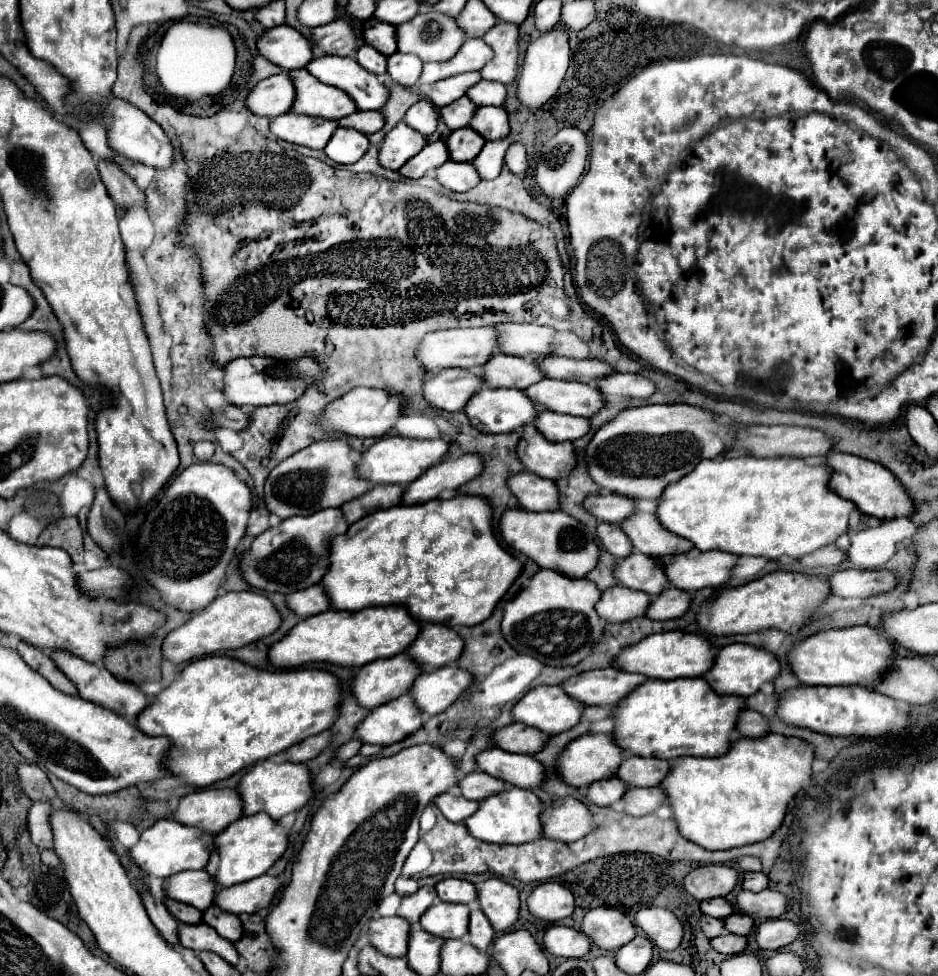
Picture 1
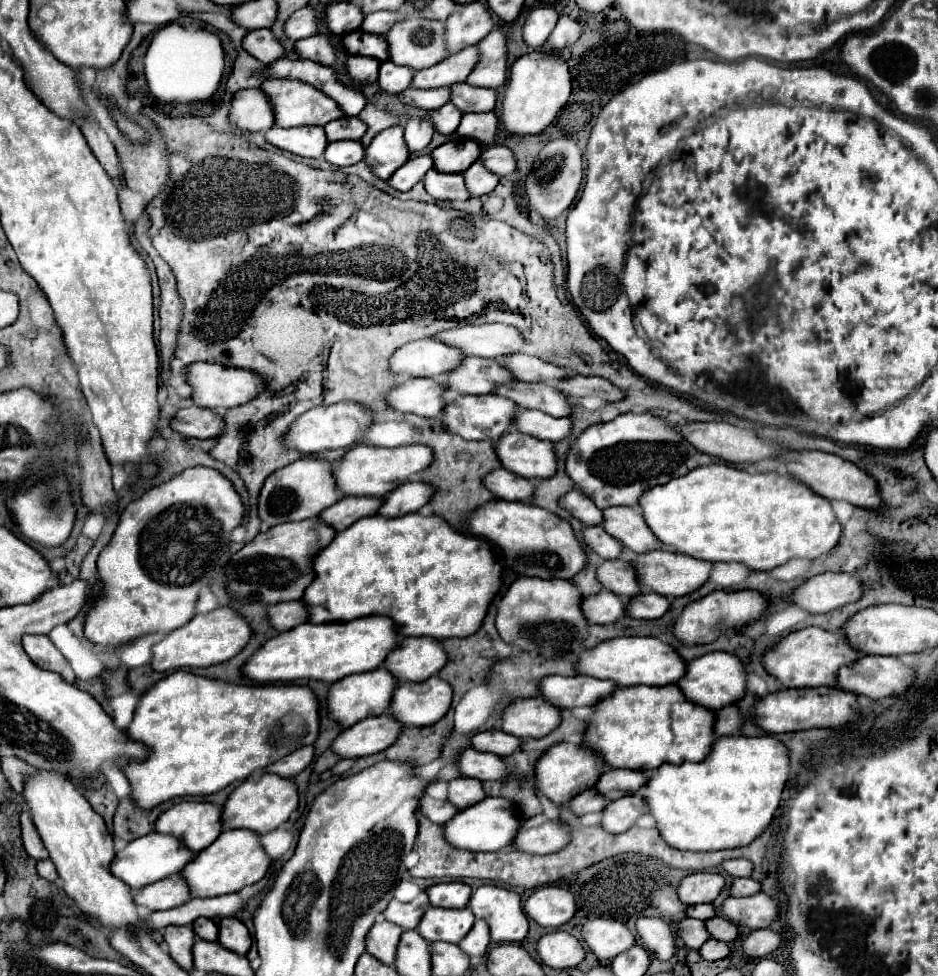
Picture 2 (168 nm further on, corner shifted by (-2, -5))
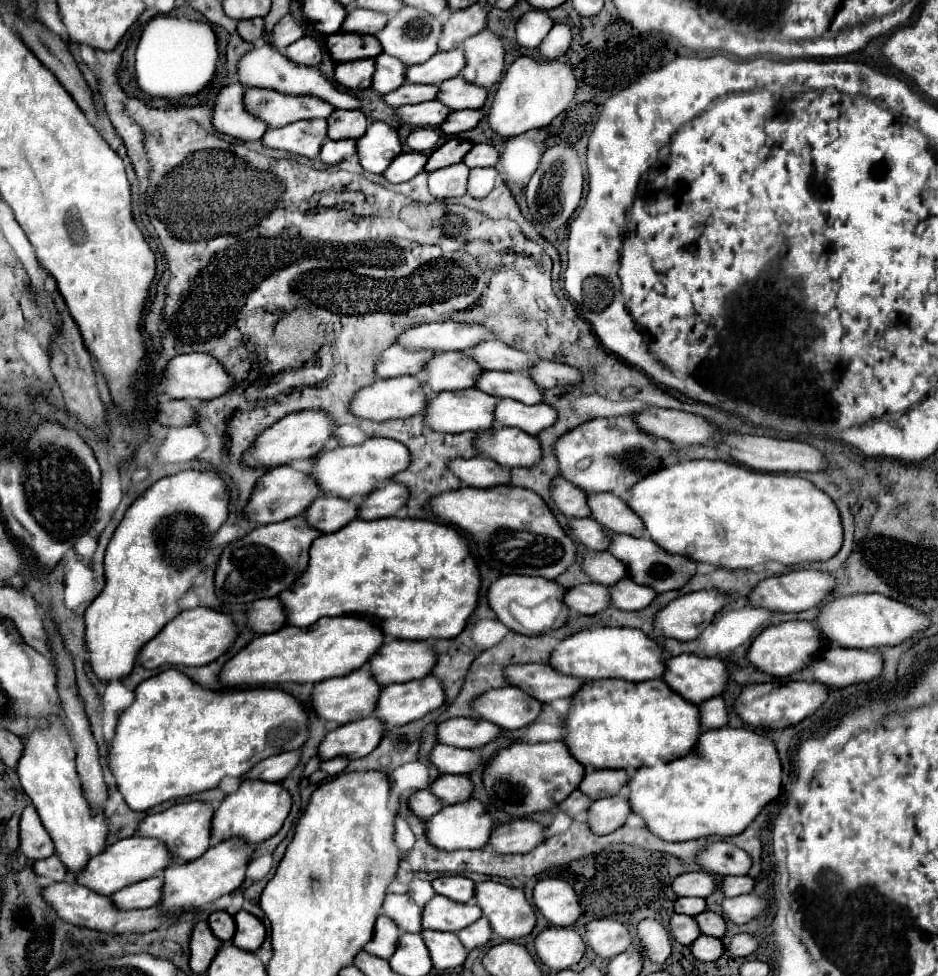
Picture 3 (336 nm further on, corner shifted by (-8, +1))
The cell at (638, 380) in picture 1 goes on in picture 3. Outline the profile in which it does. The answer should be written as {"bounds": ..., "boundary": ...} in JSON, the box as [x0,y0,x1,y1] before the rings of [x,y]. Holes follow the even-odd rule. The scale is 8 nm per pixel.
{"bounds":[528,358,582,388],"boundary":[[[538,358],[530,366],[528,376],[540,388],[554,388],[554,386],[560,386],[560,384],[578,384],[582,380],[580,372],[574,366],[552,362],[552,360],[542,360],[542,358]]]}

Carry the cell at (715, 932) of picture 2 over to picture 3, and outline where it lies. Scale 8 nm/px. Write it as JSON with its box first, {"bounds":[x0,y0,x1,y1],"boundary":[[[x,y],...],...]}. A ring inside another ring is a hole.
{"bounds":[694,912,726,938],"boundary":[[[704,912],[704,914],[698,914],[694,916],[698,928],[702,934],[706,936],[714,936],[714,938],[722,938],[724,932],[726,932],[726,920],[716,914],[716,912]]]}

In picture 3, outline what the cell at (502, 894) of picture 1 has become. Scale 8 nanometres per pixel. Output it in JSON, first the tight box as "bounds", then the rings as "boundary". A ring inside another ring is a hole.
{"bounds":[476,880,536,940],"boundary":[[[486,880],[476,884],[476,902],[502,940],[528,936],[536,924],[536,914],[520,888]]]}

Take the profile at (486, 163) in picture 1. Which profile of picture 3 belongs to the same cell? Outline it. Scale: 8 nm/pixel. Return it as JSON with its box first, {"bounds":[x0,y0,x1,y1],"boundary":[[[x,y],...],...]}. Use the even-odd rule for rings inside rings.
{"bounds":[468,168,498,198],"boundary":[[[472,168],[468,176],[468,194],[472,198],[484,198],[492,192],[498,172],[494,168]]]}

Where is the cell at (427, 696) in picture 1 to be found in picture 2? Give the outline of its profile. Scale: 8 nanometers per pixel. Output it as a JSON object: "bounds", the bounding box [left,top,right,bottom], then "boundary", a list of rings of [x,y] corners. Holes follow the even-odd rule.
{"bounds":[390,676,452,726],"boundary":[[[440,676],[424,682],[402,682],[390,704],[390,712],[406,726],[432,726],[450,708],[452,686]]]}

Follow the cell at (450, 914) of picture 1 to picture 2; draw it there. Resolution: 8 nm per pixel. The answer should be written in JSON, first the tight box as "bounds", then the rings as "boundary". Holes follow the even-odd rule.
{"bounds":[418,907,474,944],"boundary":[[[469,907],[462,909],[428,908],[418,924],[418,932],[428,942],[444,940],[458,944],[472,928],[474,914]]]}

